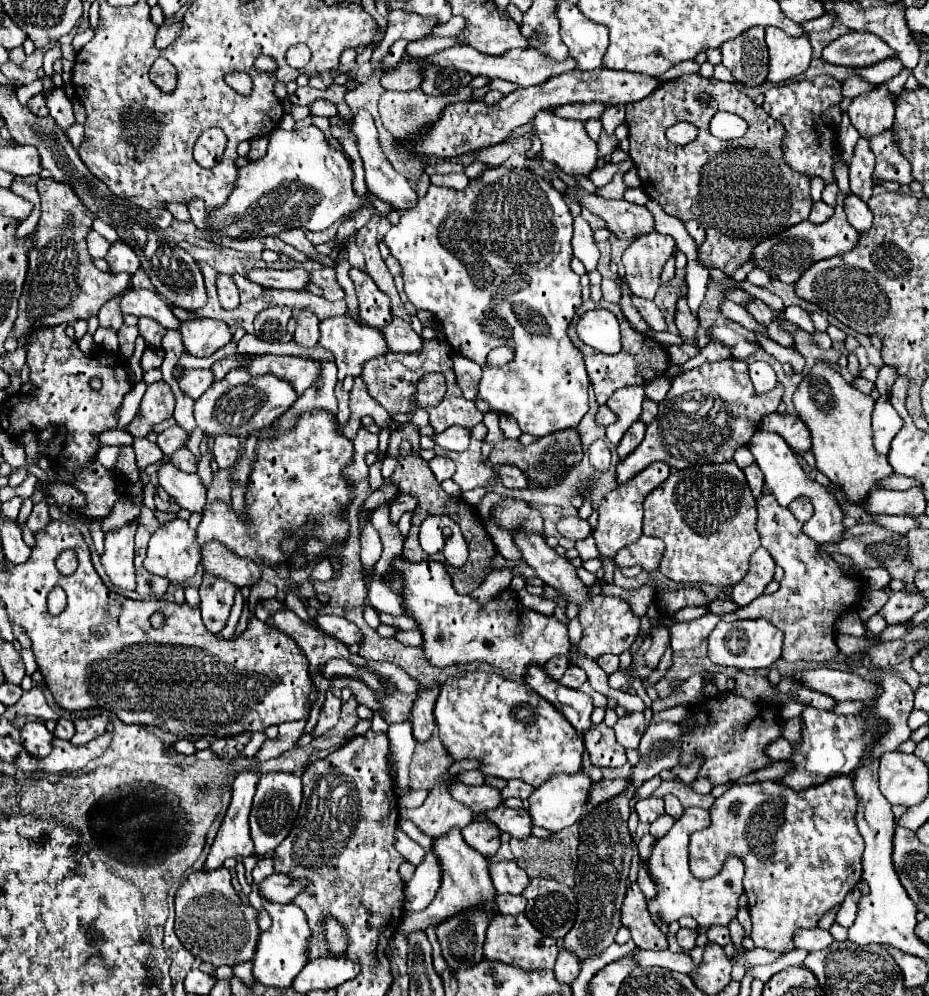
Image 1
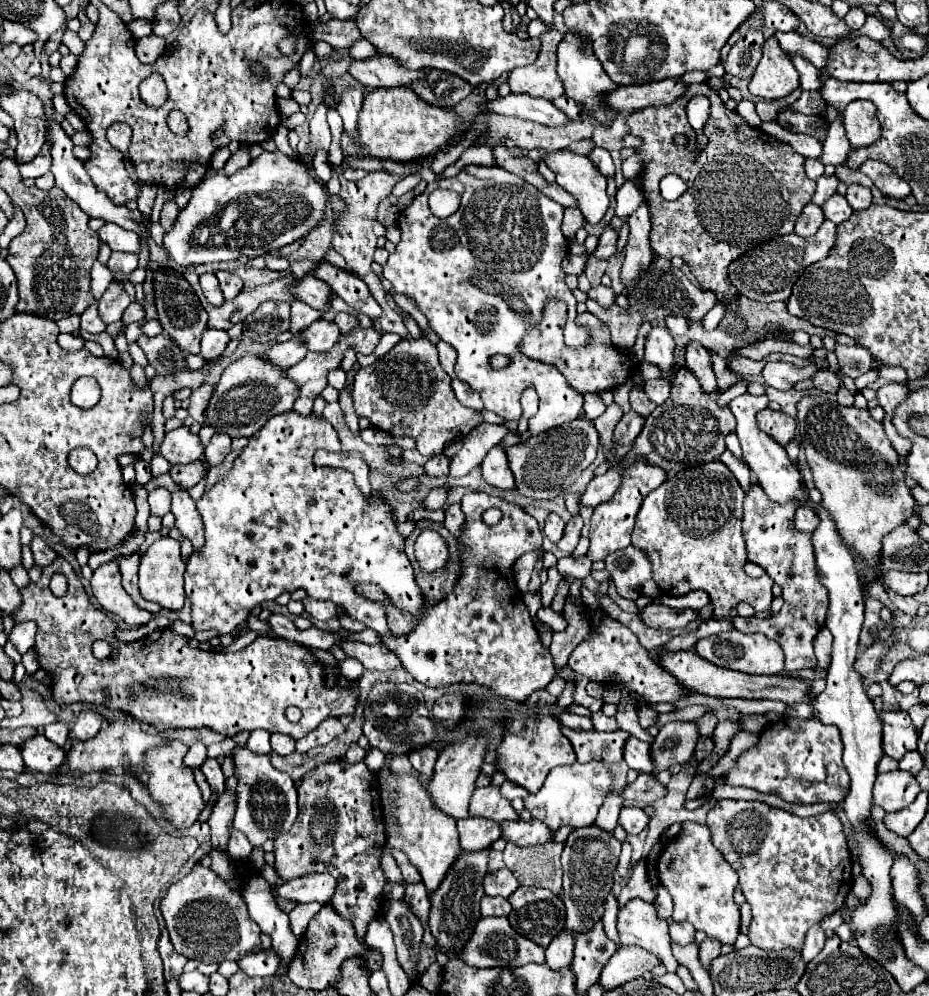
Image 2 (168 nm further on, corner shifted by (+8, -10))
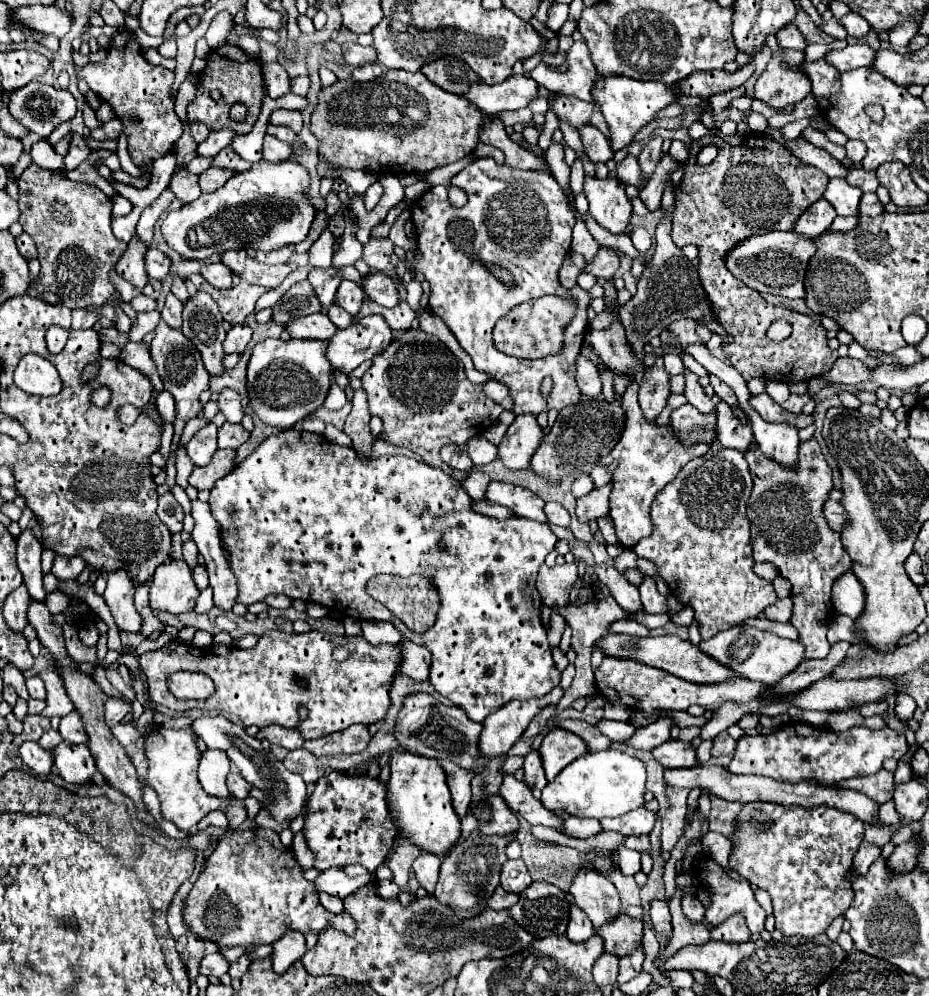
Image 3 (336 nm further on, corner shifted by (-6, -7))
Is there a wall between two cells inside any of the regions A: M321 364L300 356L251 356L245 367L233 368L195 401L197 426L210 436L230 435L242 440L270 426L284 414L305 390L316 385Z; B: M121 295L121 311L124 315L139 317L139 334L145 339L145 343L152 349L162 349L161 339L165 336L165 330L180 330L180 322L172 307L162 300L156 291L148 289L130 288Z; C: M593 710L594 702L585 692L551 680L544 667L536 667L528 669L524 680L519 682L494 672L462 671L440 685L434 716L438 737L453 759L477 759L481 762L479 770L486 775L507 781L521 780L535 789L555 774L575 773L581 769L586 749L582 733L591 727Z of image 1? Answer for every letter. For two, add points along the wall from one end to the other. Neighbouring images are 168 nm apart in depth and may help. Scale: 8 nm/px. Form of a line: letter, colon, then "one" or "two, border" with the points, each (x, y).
A: two, border (244, 367), (254, 374), (273, 373), (283, 378), (298, 395)
B: two, border (139, 317), (151, 317), (158, 321), (165, 329)
C: two, border (523, 680), (536, 693), (547, 699), (581, 733)

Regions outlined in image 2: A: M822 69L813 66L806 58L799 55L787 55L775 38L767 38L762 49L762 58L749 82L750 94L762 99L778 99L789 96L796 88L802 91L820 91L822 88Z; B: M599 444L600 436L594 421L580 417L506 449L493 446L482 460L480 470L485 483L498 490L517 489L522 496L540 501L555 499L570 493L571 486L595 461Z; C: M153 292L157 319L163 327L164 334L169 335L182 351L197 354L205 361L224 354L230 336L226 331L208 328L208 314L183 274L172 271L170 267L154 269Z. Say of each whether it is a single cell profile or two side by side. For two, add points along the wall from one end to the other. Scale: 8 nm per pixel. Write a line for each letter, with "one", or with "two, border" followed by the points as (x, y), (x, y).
A: two, border (790, 55), (789, 57), (798, 73), (800, 85)
B: two, border (506, 449), (507, 464), (512, 473), (516, 488)
C: two, border (208, 329), (205, 329), (201, 334), (199, 354)

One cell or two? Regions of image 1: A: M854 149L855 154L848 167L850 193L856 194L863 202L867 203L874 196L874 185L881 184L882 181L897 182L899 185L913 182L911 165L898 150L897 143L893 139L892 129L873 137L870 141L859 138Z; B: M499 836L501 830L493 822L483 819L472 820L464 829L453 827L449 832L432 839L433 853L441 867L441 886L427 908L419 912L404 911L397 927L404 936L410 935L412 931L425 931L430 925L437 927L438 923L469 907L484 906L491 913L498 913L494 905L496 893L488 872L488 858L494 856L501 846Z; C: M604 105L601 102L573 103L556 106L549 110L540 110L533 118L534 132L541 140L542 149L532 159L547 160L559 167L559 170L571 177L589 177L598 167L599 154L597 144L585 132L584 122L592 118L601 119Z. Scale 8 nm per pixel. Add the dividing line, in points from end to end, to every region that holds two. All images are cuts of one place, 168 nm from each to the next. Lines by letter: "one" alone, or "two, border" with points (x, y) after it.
A: two, border (869, 141), (869, 149), (875, 158), (873, 168), (873, 181), (875, 183)
B: two, border (461, 829), (462, 837), (487, 859)
C: two, border (552, 109), (551, 111), (559, 117), (576, 119), (583, 122)

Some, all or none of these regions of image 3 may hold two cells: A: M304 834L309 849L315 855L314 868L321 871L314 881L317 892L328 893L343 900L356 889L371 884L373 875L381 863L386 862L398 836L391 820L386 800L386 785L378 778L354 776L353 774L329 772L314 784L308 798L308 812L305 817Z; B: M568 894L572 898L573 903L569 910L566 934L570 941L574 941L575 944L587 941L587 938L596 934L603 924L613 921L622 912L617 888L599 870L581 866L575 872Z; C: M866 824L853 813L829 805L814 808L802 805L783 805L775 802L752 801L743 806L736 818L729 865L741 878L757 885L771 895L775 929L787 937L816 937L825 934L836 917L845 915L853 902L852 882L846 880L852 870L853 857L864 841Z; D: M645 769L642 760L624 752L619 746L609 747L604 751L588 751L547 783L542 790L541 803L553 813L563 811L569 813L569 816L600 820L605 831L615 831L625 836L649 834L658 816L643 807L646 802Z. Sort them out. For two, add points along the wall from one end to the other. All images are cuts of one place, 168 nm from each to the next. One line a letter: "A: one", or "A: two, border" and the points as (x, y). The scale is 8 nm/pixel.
A: two, border (321, 872), (331, 866), (358, 863), (373, 874)
B: two, border (573, 903), (586, 915), (596, 932)
C: one
D: two, border (642, 807), (639, 806), (621, 815), (604, 817), (600, 820)

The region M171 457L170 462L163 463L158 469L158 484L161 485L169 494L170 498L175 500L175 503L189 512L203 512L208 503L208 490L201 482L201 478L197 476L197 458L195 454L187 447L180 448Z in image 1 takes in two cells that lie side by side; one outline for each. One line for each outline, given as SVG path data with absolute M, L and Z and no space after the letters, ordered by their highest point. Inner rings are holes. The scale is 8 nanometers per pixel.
M187 447L180 448L171 457L170 464L182 472L196 473L197 472L197 458L195 454Z
M166 462L156 474L158 474L158 484L167 491L180 508L192 513L203 512L208 503L208 490L197 473L182 472L170 462Z

